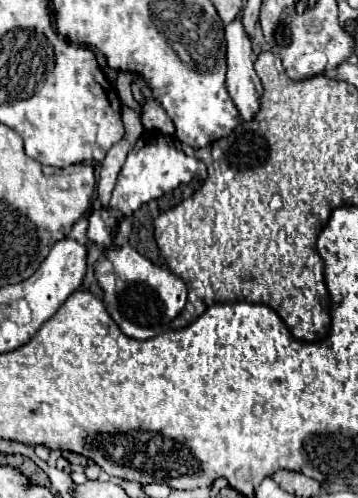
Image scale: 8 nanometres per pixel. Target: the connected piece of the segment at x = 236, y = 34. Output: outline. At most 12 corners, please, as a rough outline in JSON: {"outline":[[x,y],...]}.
{"outline":[[241,19],[225,27],[227,93],[239,121],[261,109],[263,85]]}

